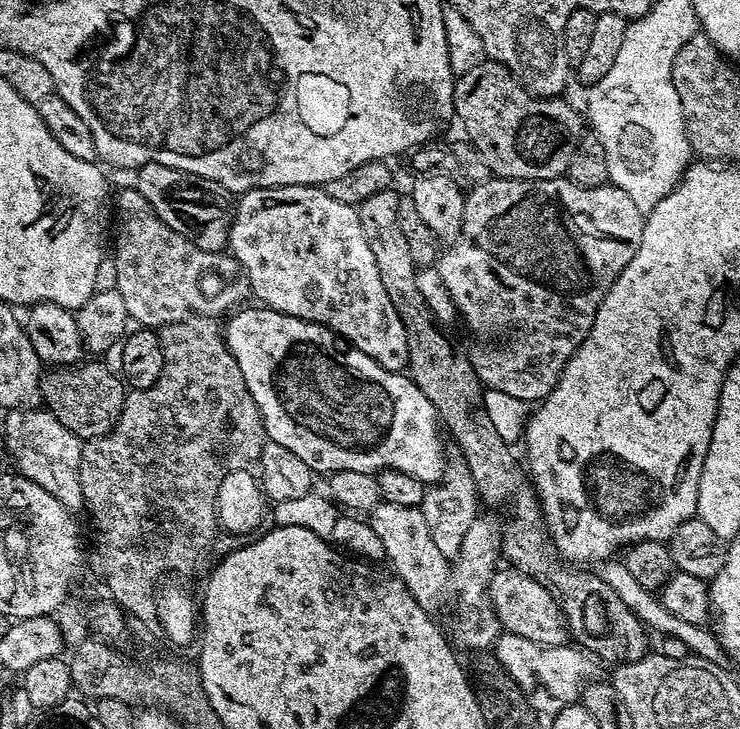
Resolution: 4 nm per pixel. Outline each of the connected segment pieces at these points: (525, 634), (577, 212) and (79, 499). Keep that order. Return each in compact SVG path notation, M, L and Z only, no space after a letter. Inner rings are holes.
M501 567L488 584L487 597L504 632L518 634L518 638L527 638L529 642L538 642L542 646L569 643L568 626L564 622L561 605L534 578L526 578L526 574L510 567Z
M562 175L554 178L552 186L556 186L556 184L558 184L558 198L552 196L544 202L540 202L540 198L538 198L538 202L530 202L530 204L536 204L536 206L530 206L532 218L530 218L530 222L520 222L520 220L516 220L516 216L514 216L514 220L508 220L508 210L512 212L514 208L504 206L504 180L489 178L480 183L473 183L467 189L464 197L464 218L460 237L451 241L447 247L449 248L448 253L446 250L438 260L442 282L446 282L446 290L450 290L450 298L454 302L459 319L462 324L464 320L465 326L480 339L473 348L467 349L467 353L468 359L472 362L472 369L475 370L481 385L485 389L502 390L506 394L511 394L513 398L522 398L529 402L539 402L549 396L560 380L566 362L570 362L570 358L576 353L578 346L582 346L586 334L592 332L592 323L598 314L598 306L604 301L604 296L615 280L620 277L622 270L626 270L630 258L634 258L634 254L638 250L636 240L642 242L642 230L646 219L645 213L640 212L638 206L634 206L630 196L611 182L598 185L596 188L585 188L569 179L567 175ZM620 220L624 220L624 244L620 244L620 240L612 240L612 232L620 232ZM524 272L532 272L532 276L540 276L540 280L548 280L548 300L544 300L544 288L540 288L540 284L536 284L536 280L524 280Z
M40 406L10 408L4 416L4 444L16 463L15 471L38 482L46 494L54 494L69 510L84 508L84 495L80 481L80 459L82 458L82 441L66 430L50 411Z

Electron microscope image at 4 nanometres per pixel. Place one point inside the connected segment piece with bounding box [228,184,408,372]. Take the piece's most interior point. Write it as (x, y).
(335, 283)

